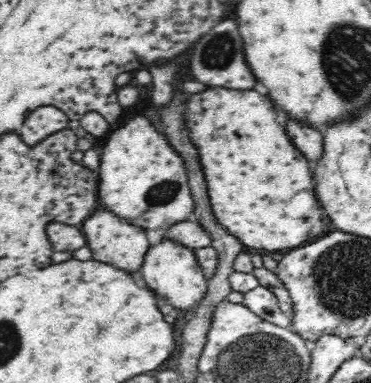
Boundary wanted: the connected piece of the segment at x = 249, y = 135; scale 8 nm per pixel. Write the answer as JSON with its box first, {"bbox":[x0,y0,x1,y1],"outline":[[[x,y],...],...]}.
{"bbox":[186,89,324,254],"outline":[[[208,89],[196,95],[190,95],[186,105],[186,129],[190,133],[192,143],[198,149],[202,171],[208,185],[210,205],[214,207],[220,223],[230,229],[234,237],[238,237],[246,247],[264,249],[269,254],[283,253],[293,250],[296,245],[304,245],[310,241],[302,241],[306,235],[314,231],[314,237],[320,237],[324,231],[324,213],[320,203],[310,191],[312,173],[308,161],[302,153],[292,145],[286,131],[280,129],[276,121],[274,105],[266,95],[258,95],[256,91],[236,91],[236,89]]]}

